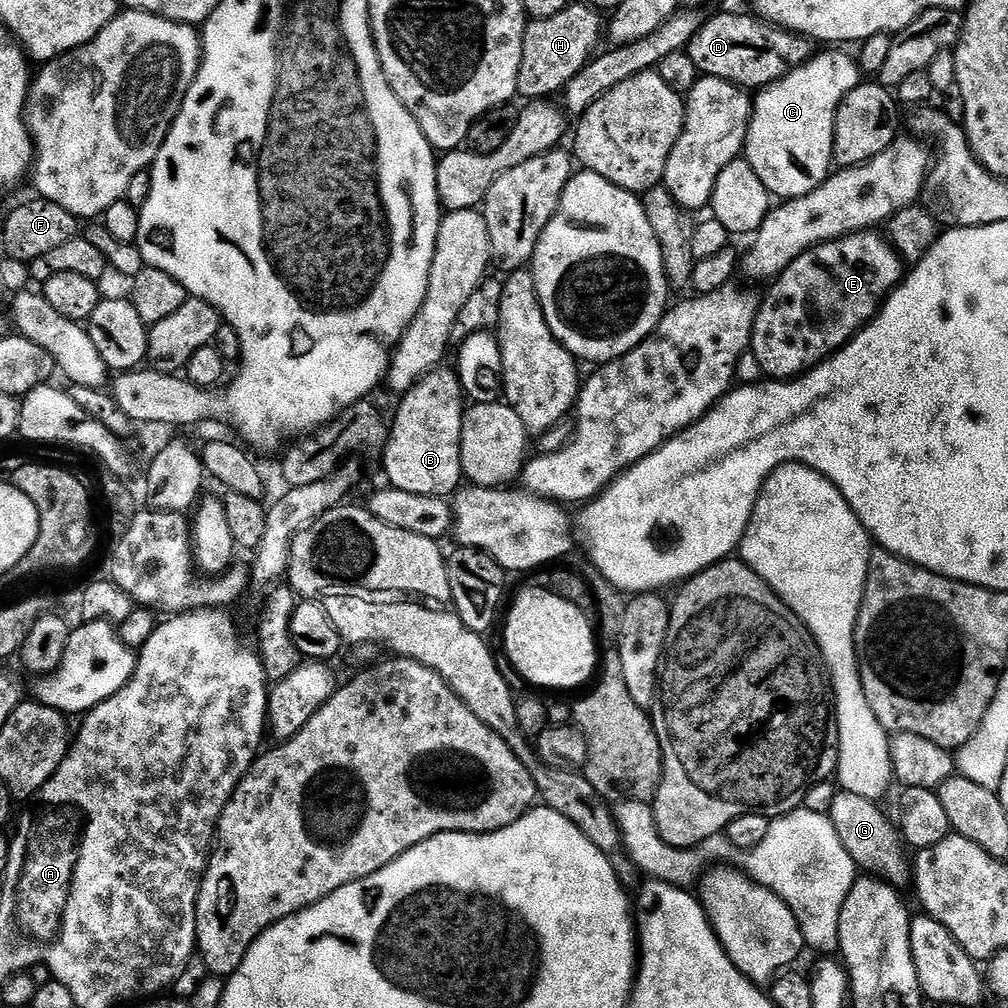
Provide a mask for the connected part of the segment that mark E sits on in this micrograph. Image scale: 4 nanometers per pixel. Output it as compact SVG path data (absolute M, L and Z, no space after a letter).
M855 230L839 238L820 243L808 249L807 252L802 253L798 258L794 258L788 263L788 267L785 268L779 276L775 277L773 284L776 285L769 290L768 297L766 297L765 300L761 299L759 301L756 310L756 320L752 324L752 342L750 345L751 352L758 358L758 362L762 365L763 371L765 373L768 372L767 375L769 377L791 378L797 374L803 374L817 362L831 356L832 353L839 350L843 344L847 344L848 341L879 312L881 304L887 300L893 288L901 283L902 277L906 272L905 261L892 246L887 235L882 234L882 236L879 236L879 234L874 231L876 230Z

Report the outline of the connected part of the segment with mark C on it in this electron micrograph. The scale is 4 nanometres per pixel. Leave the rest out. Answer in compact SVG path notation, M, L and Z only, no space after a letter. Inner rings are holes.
M824 52L821 56L813 55L811 58L805 59L799 66L793 67L779 82L773 82L759 89L760 93L755 93L754 103L752 105L752 118L748 123L748 139L746 141L746 159L748 163L754 166L754 170L758 174L758 178L762 178L762 182L768 187L769 193L775 194L780 198L791 198L793 196L805 196L808 192L813 192L815 188L828 179L834 168L834 118L836 117L836 107L840 104L840 99L844 97L845 92L855 88L862 80L862 69L855 59L852 60L844 52Z

